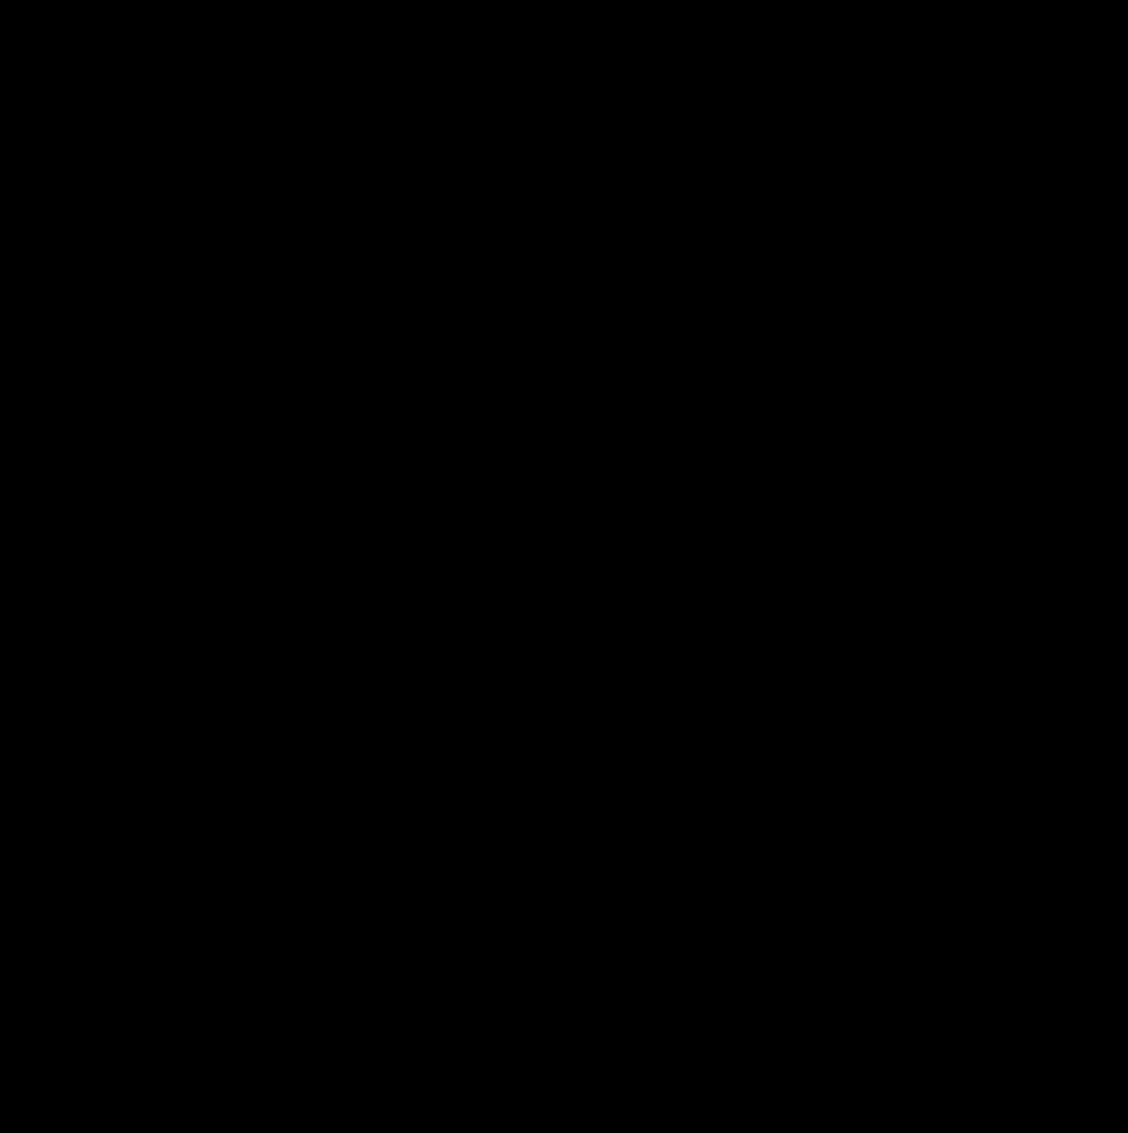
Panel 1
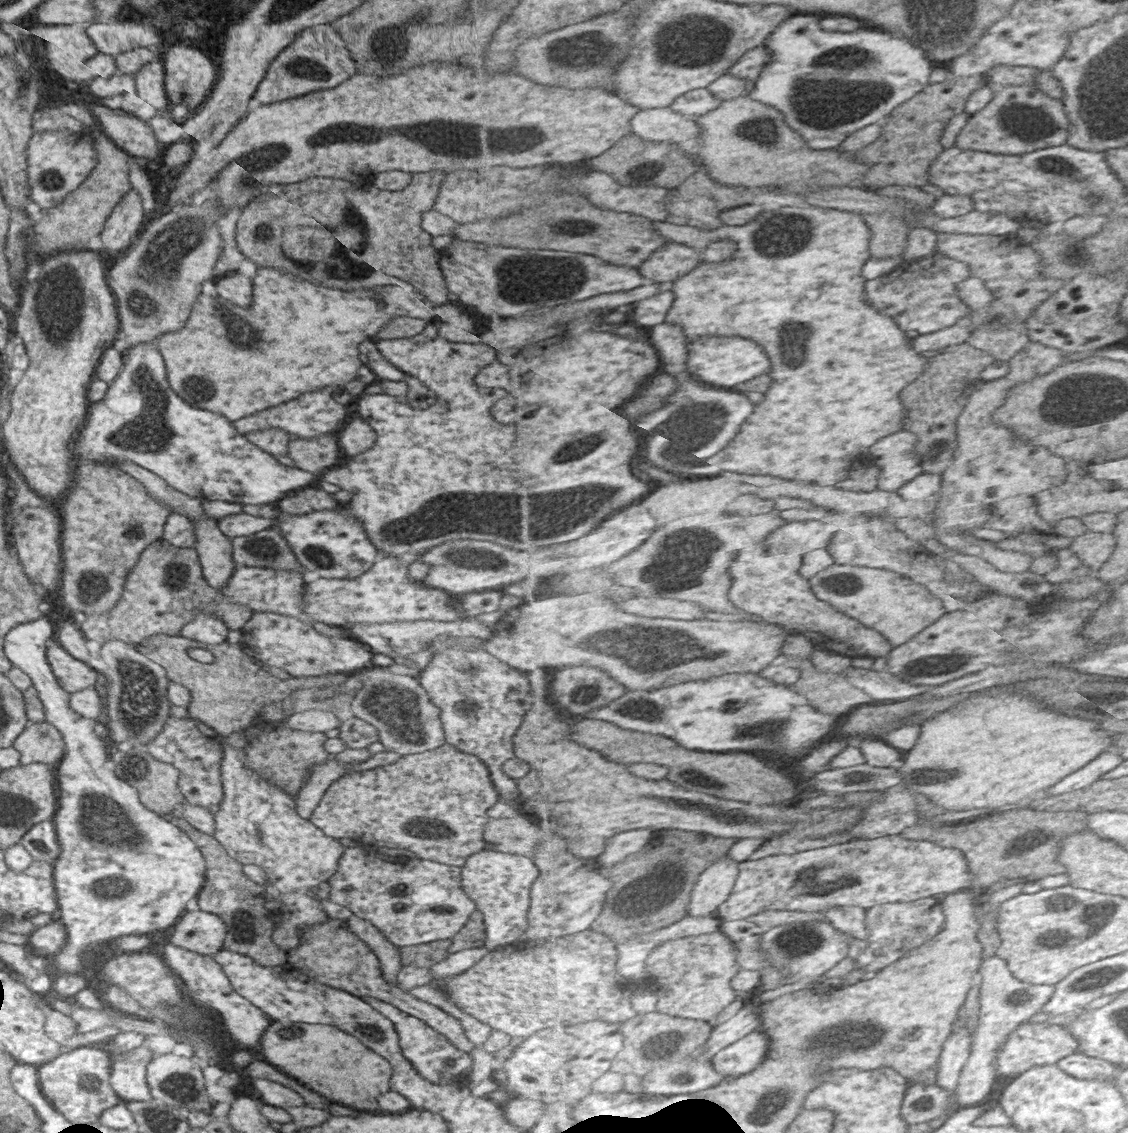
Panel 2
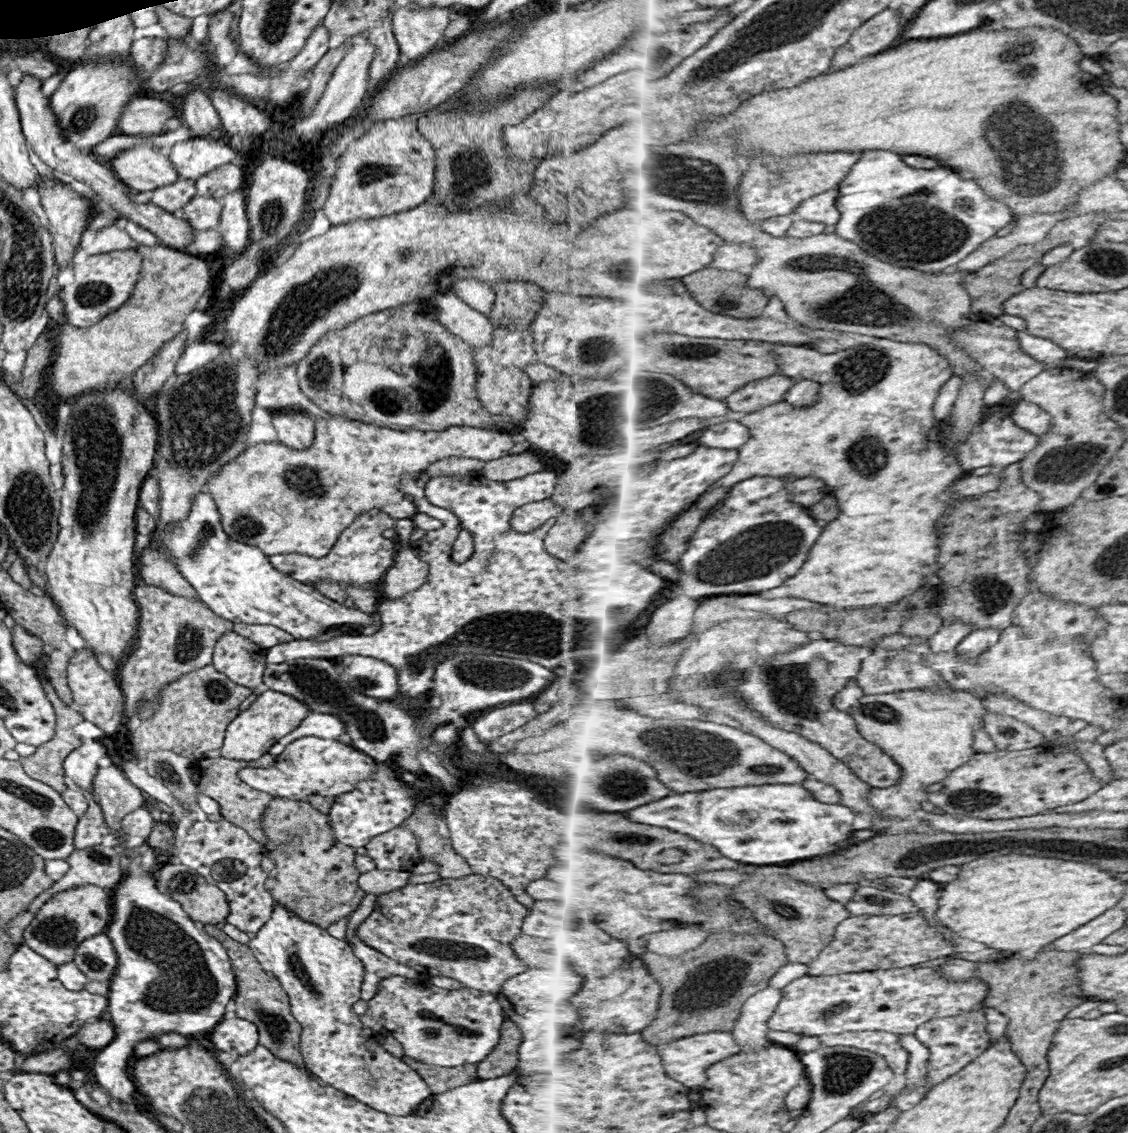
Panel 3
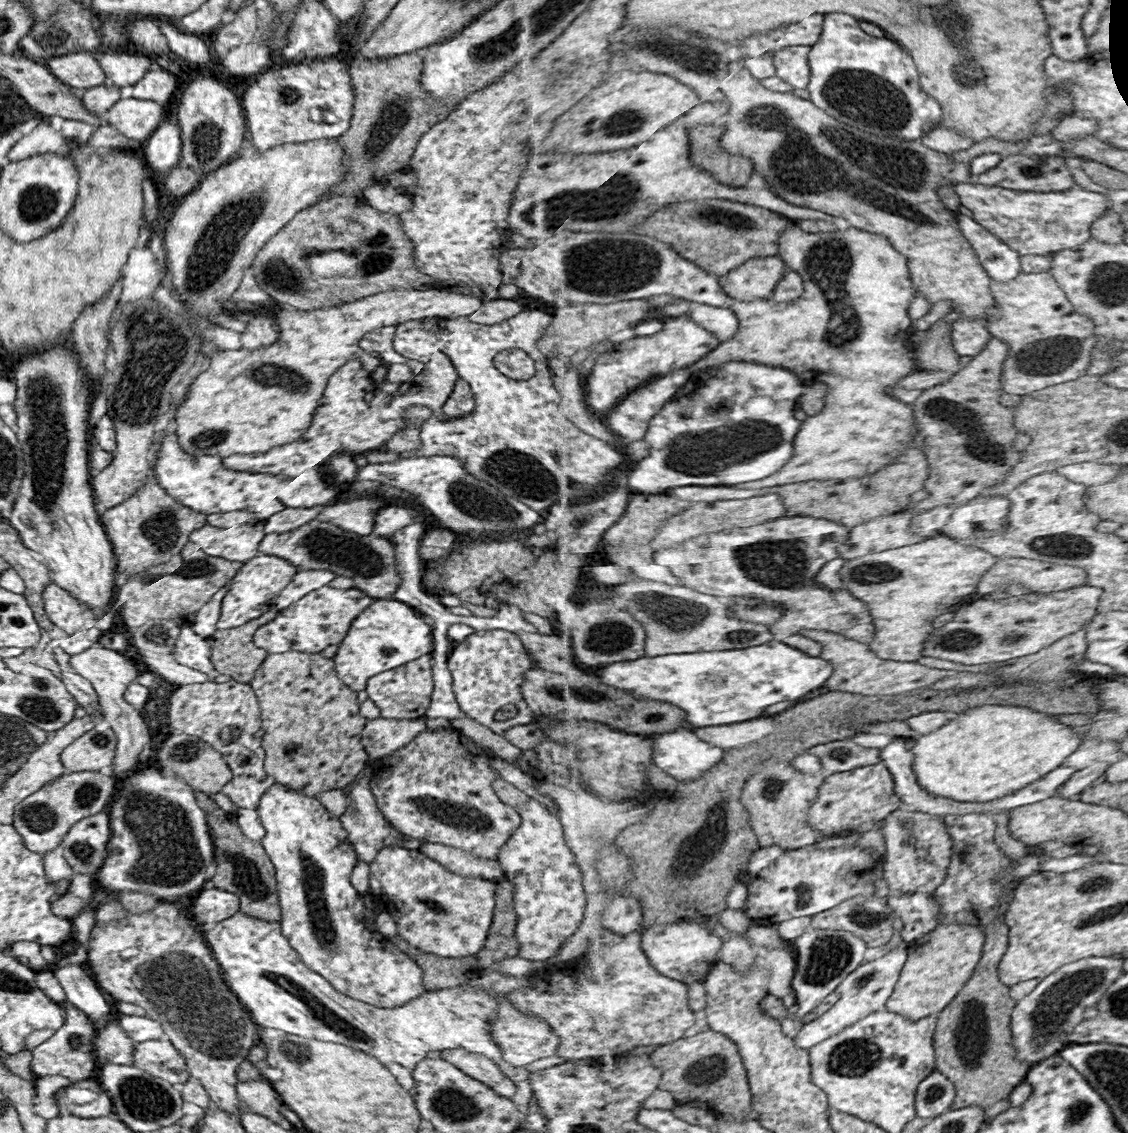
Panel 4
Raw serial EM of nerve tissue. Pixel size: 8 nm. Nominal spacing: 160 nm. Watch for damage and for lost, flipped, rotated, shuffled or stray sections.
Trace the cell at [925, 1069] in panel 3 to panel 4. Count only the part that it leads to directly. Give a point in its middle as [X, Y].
[870, 988]

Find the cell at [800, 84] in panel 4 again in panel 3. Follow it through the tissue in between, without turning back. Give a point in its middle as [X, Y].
[823, 210]

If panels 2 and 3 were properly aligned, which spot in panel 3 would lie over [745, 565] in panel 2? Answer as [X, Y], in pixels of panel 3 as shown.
[786, 682]

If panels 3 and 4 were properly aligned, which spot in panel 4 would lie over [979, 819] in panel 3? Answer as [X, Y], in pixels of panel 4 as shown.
[966, 661]

